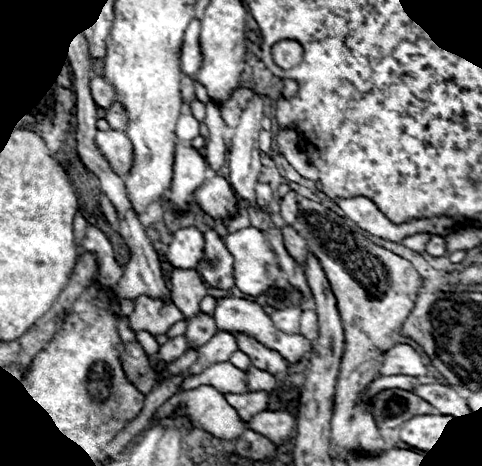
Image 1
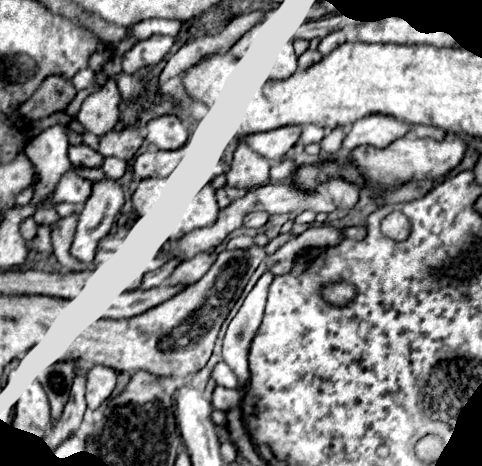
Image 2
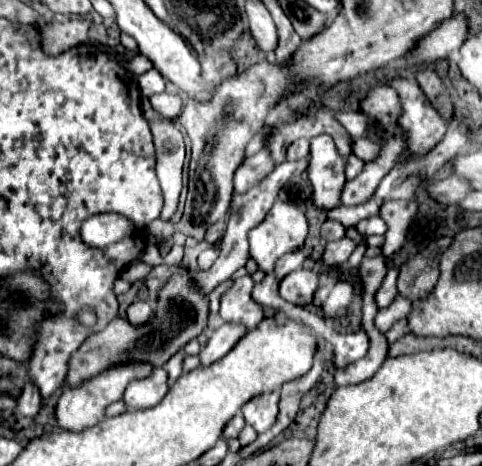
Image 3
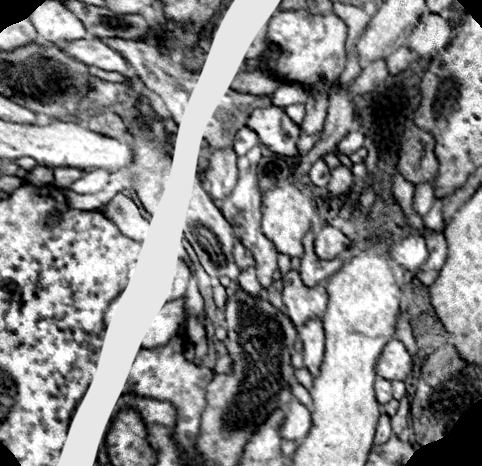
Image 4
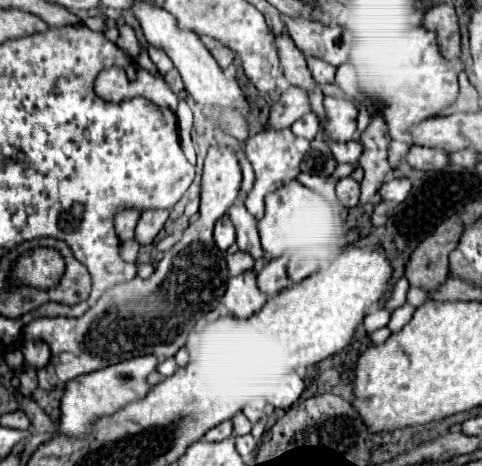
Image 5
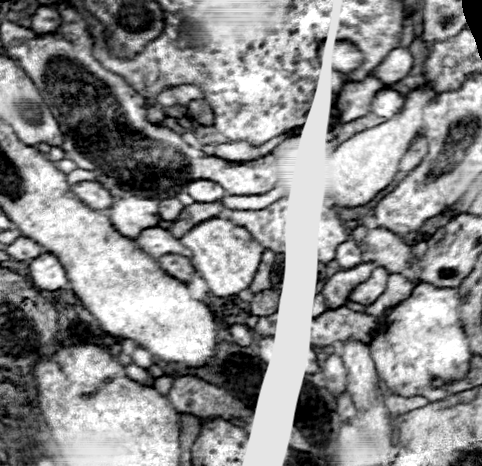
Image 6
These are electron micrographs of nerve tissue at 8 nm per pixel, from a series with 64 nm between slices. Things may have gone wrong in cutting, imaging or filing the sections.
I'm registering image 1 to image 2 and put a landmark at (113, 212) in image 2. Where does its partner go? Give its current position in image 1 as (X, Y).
(257, 312)

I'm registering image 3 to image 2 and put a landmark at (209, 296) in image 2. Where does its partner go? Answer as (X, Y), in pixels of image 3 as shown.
(214, 166)

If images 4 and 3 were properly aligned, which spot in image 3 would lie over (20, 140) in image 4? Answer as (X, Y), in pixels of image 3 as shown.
(140, 25)

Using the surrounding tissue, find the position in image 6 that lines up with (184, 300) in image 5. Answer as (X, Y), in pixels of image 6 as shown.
(129, 159)

